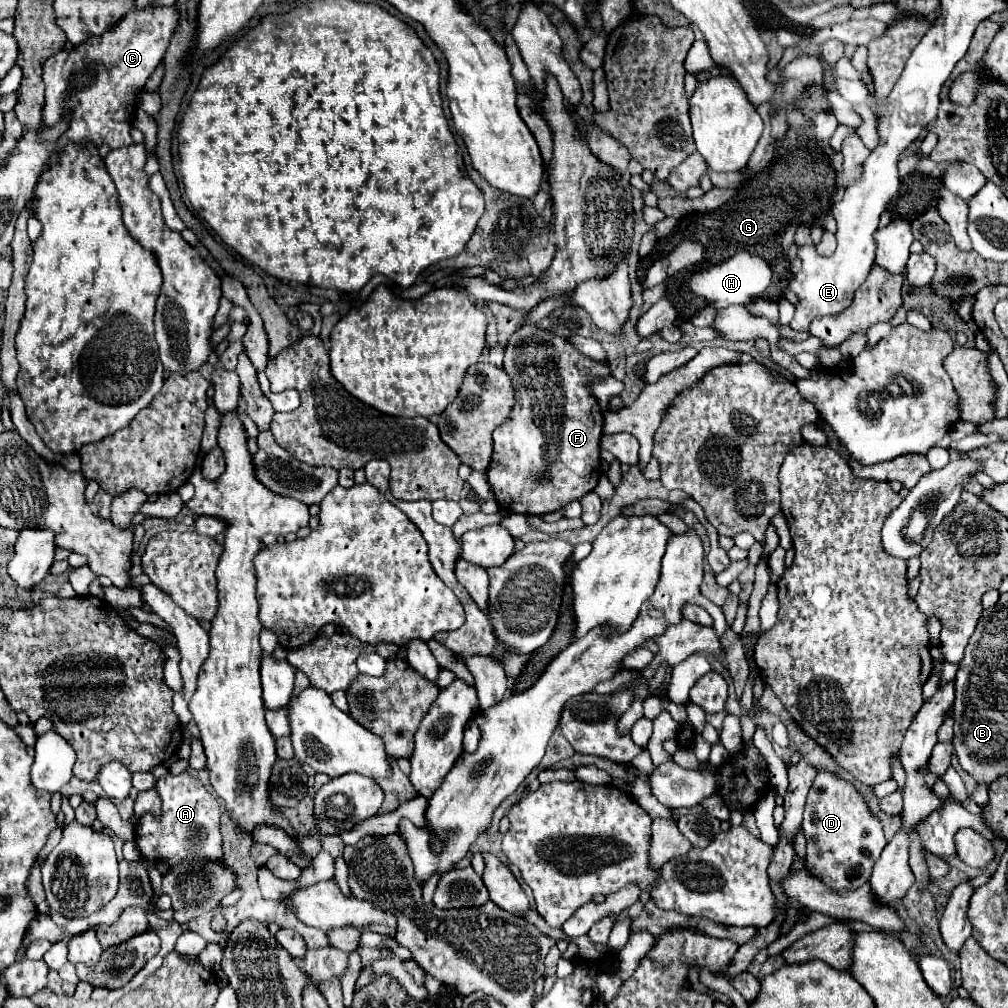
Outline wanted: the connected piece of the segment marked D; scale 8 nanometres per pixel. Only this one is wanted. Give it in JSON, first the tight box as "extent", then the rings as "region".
{"extent":[802,771,886,889],"region":[[[820,771],[810,787],[802,831],[808,841],[806,867],[812,875],[828,887],[856,889],[870,879],[872,867],[886,847],[882,821],[868,809],[864,797],[852,783],[840,779],[836,773]]]}

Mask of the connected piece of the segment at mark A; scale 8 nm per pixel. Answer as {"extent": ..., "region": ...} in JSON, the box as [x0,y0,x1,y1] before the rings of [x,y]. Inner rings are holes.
{"extent":[134,773,224,867],"region":[[[166,773],[164,777],[158,779],[154,787],[162,799],[162,811],[160,819],[154,819],[152,813],[146,813],[140,817],[134,833],[136,833],[136,847],[140,855],[148,861],[166,861],[170,867],[176,865],[178,861],[190,859],[190,857],[206,857],[210,861],[224,861],[224,847],[222,847],[222,833],[220,833],[220,801],[208,793],[208,789],[200,783],[198,777],[190,773]]]}

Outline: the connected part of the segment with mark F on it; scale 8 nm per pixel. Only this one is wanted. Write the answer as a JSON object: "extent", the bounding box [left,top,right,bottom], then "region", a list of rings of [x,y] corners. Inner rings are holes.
{"extent":[486,325,610,515],"region":[[[526,325],[518,329],[508,341],[504,371],[512,379],[516,403],[504,425],[498,425],[498,429],[494,429],[494,453],[486,473],[488,483],[504,509],[526,515],[544,515],[558,511],[566,503],[582,499],[586,493],[590,493],[600,479],[602,461],[598,443],[602,435],[602,411],[598,407],[598,401],[590,395],[586,383],[594,377],[610,375],[610,363],[590,359],[588,355],[574,349],[568,339],[558,337],[540,325]],[[542,471],[550,473],[548,483],[538,483],[532,479],[534,473]]]}

